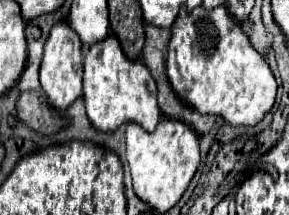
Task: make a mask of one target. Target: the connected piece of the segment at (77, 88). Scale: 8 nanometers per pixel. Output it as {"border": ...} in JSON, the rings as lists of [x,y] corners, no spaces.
{"border":[[[66,22],[56,24],[50,32],[50,38],[46,40],[40,66],[40,84],[50,104],[58,110],[66,110],[76,98],[82,96],[82,44],[78,42],[76,32]]]}

